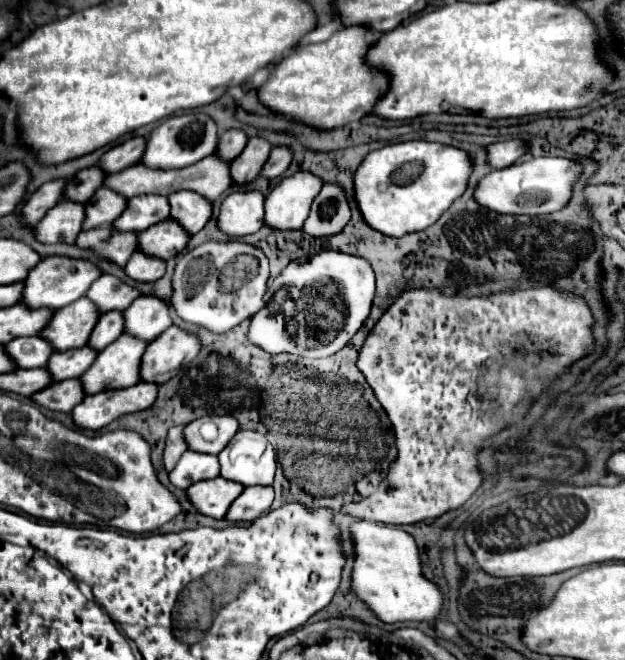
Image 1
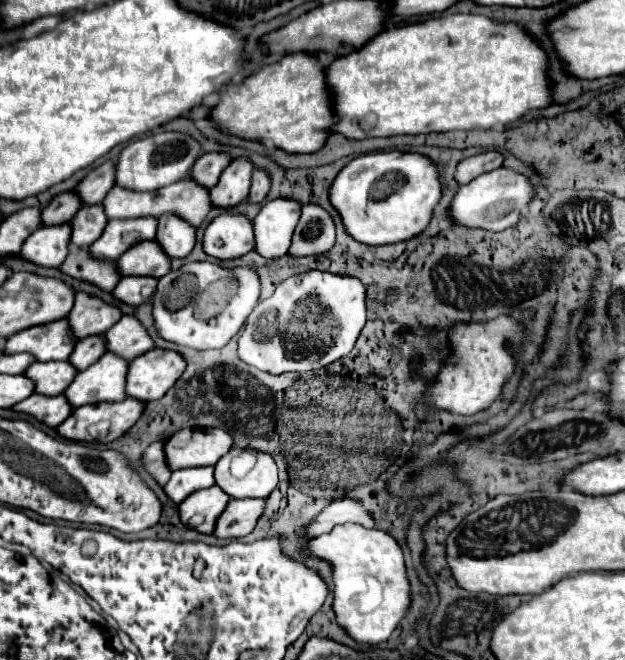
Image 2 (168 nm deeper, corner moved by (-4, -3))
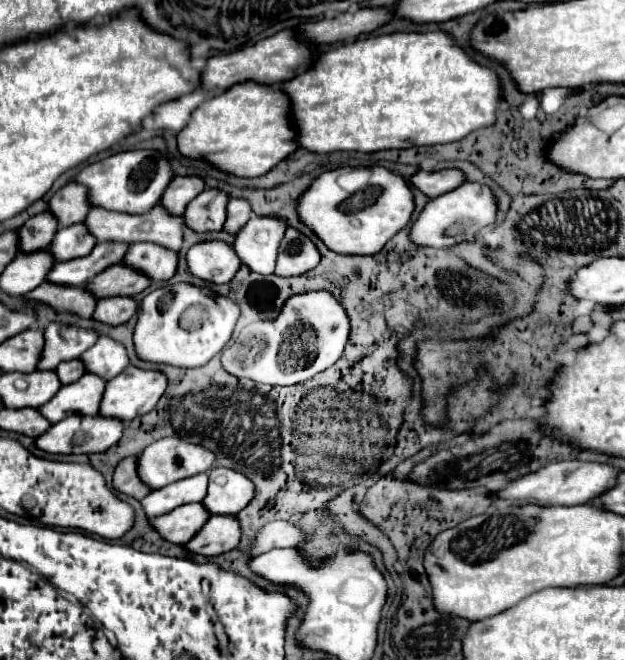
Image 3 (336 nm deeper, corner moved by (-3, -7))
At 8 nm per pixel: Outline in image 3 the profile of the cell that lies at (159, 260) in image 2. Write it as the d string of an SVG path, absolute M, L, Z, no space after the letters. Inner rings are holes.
M115 264L95 276L91 282L87 282L85 288L87 292L91 292L91 296L95 296L95 300L101 300L111 296L135 296L143 292L149 284L151 282L143 274L123 264Z

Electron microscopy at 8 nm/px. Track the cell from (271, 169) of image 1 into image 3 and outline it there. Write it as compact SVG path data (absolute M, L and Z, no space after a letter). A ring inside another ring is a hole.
M233 198L227 204L227 220L225 220L223 230L229 234L237 234L243 228L243 224L247 224L249 218L251 218L249 202L243 198Z

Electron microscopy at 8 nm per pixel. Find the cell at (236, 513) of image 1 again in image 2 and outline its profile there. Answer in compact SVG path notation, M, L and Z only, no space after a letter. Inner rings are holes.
M242 498L230 500L224 514L216 522L214 536L218 538L242 538L250 534L264 514L266 498Z

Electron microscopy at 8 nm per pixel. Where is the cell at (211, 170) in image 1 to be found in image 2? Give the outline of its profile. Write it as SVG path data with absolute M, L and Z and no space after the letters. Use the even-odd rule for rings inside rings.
M190 176L184 178L184 180L178 180L176 184L168 186L168 188L160 188L160 192L128 192L126 188L120 188L120 186L114 186L102 206L106 210L106 216L108 220L114 220L114 218L138 218L138 216L162 216L166 212L176 212L180 218L188 220L192 226L200 226L202 220L208 216L208 212L214 208L212 204L212 198L210 198L210 188L204 188L200 184L194 184L196 180L192 180Z

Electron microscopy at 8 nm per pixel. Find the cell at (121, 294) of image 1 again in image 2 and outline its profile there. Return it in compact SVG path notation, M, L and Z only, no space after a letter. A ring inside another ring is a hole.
M86 292L76 294L74 308L68 314L70 328L78 338L92 336L92 334L104 334L116 320L120 320L122 310L116 304L106 304L102 298L96 298Z

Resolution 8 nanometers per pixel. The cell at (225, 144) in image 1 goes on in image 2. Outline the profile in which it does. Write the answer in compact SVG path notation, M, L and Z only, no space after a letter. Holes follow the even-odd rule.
M208 152L198 158L198 162L192 168L192 178L202 186L212 186L224 172L224 168L230 164L232 156L228 152Z

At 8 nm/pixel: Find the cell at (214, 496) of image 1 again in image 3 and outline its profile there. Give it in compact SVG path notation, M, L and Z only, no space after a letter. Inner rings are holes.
M201 502L185 504L163 516L149 518L149 524L159 532L159 536L171 544L187 544L209 518L209 512Z

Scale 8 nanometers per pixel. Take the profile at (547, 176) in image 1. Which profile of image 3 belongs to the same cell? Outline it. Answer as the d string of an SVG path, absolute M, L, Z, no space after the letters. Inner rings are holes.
M461 184L459 188L441 194L427 202L419 218L413 222L409 230L409 240L415 246L433 246L433 248L449 248L465 240L465 236L473 236L483 226L495 222L497 206L493 202L493 194L487 186L481 184Z

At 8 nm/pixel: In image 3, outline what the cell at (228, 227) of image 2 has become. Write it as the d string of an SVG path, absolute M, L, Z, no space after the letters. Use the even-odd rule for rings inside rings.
M217 240L195 244L189 248L185 260L189 274L211 284L227 284L241 266L233 246Z

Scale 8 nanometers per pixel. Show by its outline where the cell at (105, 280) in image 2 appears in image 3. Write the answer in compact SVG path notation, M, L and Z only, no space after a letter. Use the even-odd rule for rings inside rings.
M43 282L31 294L23 296L25 300L35 300L51 306L55 312L69 312L81 318L91 318L95 310L95 298L85 288L69 288Z

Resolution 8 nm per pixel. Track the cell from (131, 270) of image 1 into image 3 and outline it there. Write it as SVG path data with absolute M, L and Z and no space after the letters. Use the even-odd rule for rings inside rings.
M107 298L99 300L97 308L93 312L93 320L109 326L121 326L125 324L133 314L137 312L137 302L133 298Z

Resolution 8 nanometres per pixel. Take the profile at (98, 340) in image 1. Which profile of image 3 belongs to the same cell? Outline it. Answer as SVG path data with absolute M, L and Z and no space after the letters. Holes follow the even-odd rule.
M69 360L65 364L59 364L55 372L57 372L57 378L61 384L71 384L71 382L79 380L79 376L85 374L81 360Z

